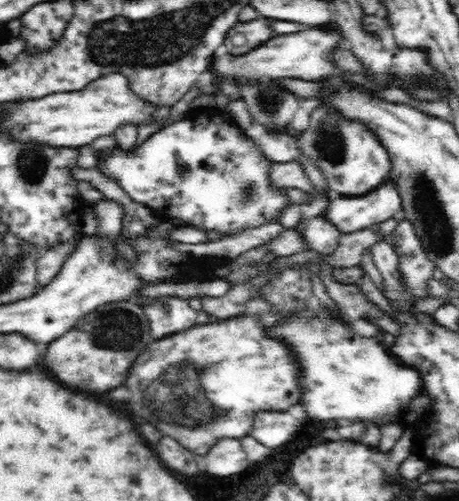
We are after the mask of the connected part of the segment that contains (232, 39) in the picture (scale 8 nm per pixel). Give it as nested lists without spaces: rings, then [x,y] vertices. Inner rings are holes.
[[[252,20],[252,22],[236,23],[228,30],[224,39],[224,46],[230,49],[232,53],[251,52],[255,48],[262,46],[267,40],[272,38],[270,30],[270,20]]]

